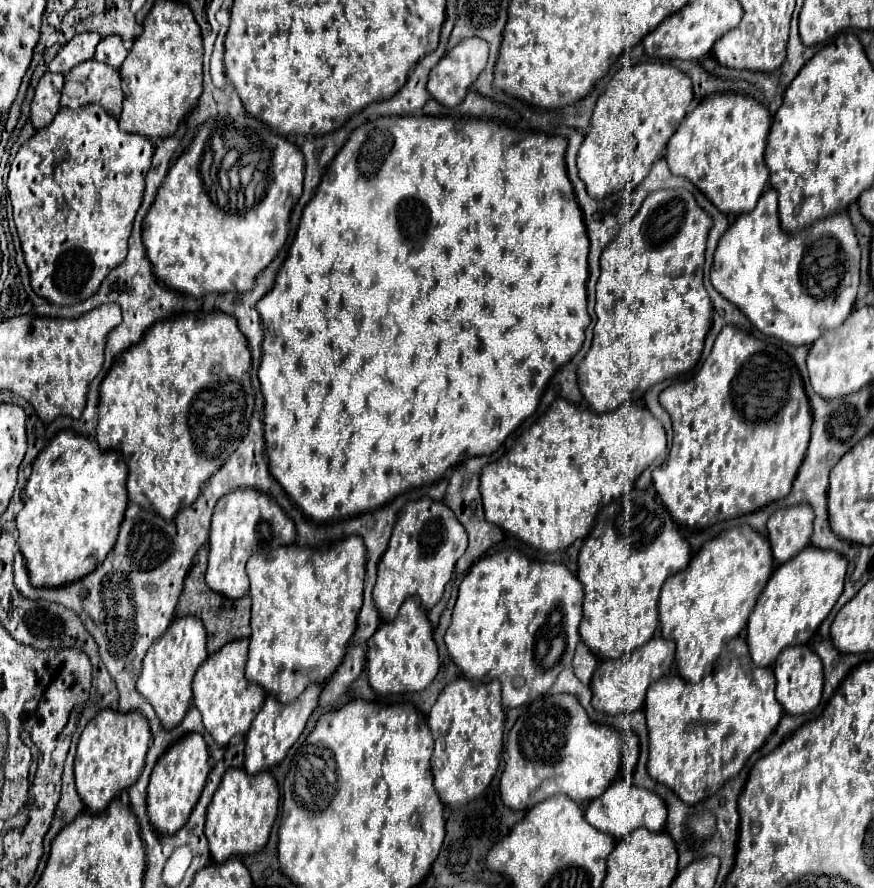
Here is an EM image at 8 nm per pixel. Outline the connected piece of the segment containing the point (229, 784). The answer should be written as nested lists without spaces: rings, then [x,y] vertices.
[[[242,767],[228,769],[208,807],[206,817],[206,837],[210,843],[212,859],[216,863],[222,863],[234,855],[258,853],[266,845],[270,829],[276,821],[278,799],[278,785],[270,773],[262,771],[260,775],[248,775]]]

